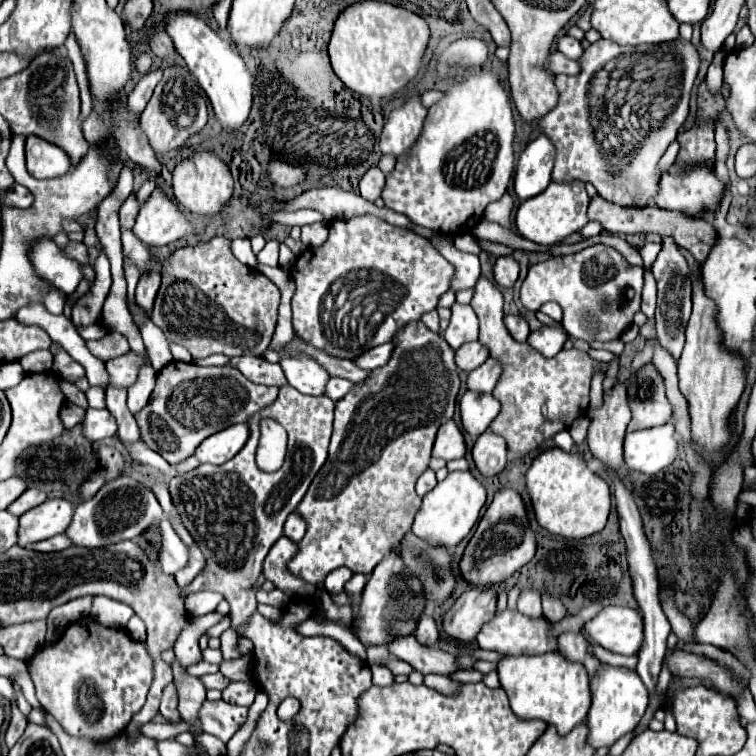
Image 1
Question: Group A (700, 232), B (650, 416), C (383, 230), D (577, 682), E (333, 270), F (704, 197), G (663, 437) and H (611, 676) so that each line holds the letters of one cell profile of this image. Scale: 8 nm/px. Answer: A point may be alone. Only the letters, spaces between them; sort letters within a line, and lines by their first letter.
A
B
C E
D
F
G
H

